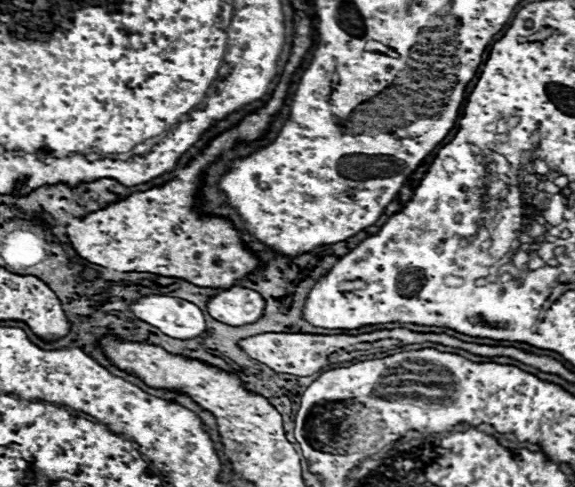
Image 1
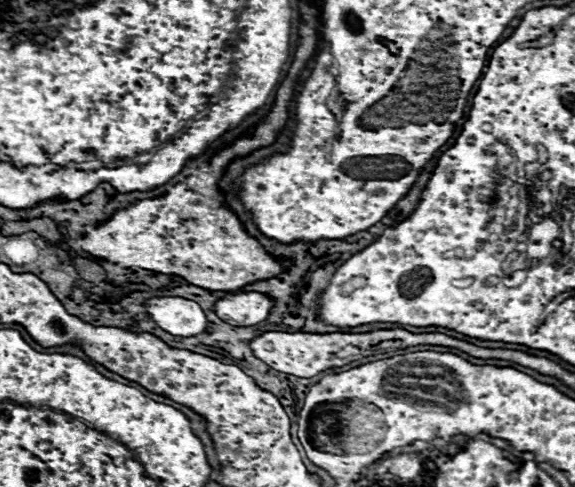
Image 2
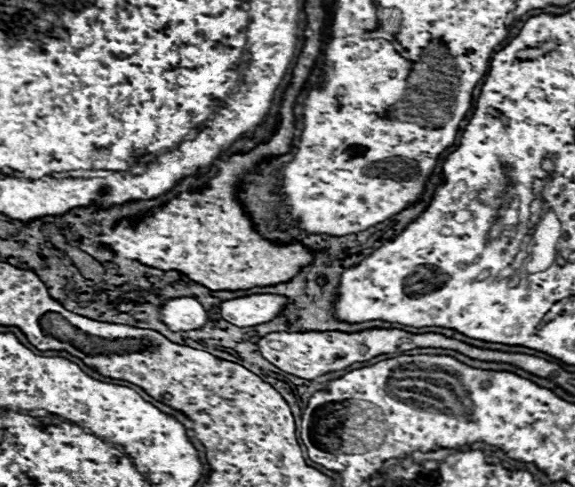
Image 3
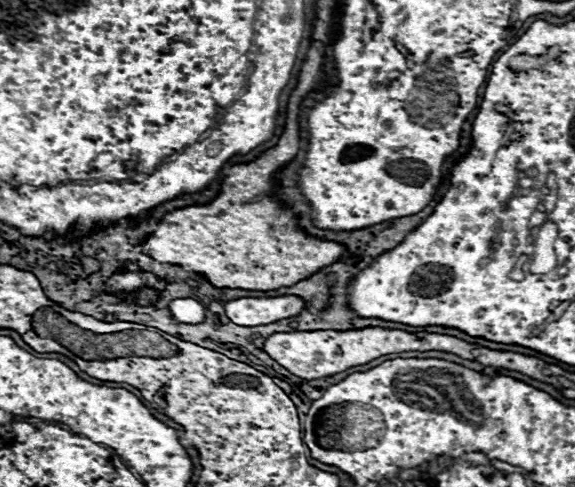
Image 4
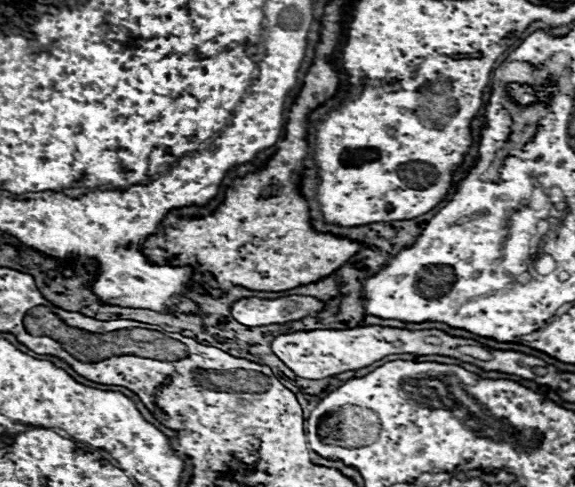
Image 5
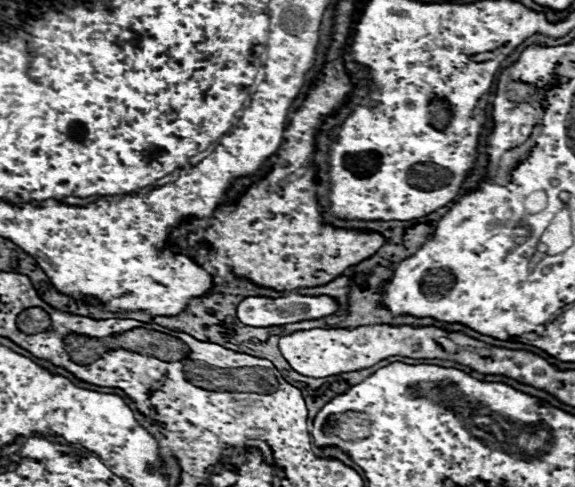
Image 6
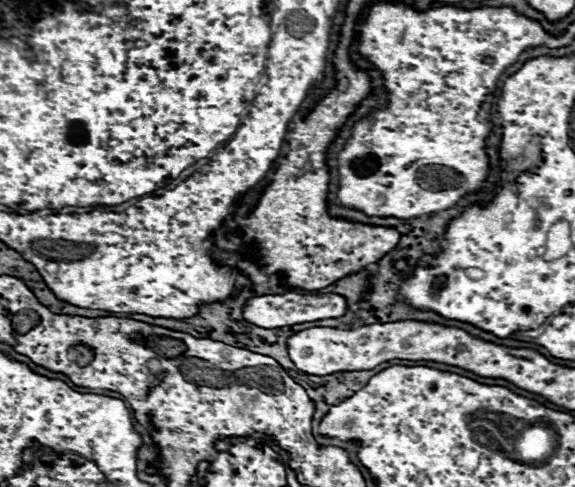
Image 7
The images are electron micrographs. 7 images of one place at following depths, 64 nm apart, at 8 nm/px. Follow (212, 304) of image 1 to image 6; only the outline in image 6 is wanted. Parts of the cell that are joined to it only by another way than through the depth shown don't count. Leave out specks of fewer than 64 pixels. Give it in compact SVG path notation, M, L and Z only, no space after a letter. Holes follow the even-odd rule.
M290 292L280 298L248 296L238 304L238 320L248 326L268 328L302 320L318 320L338 312L338 302L330 296L302 296Z

